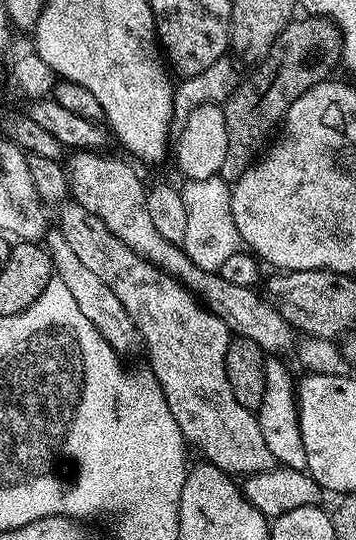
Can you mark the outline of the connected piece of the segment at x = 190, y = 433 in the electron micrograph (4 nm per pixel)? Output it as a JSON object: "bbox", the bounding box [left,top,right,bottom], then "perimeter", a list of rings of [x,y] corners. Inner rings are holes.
{"bbox":[58,204,277,476],"perimeter":[[[77,204],[65,205],[61,210],[64,211],[60,214],[58,229],[66,236],[66,240],[70,240],[70,248],[74,248],[74,252],[78,252],[78,258],[82,260],[82,264],[86,264],[86,268],[90,268],[90,272],[94,272],[94,276],[98,276],[98,280],[102,280],[102,284],[106,284],[106,288],[110,288],[110,292],[114,292],[114,296],[118,296],[118,300],[122,300],[122,308],[126,308],[130,320],[134,320],[134,324],[140,333],[143,349],[145,351],[148,349],[148,362],[152,365],[150,367],[150,373],[155,378],[156,383],[162,388],[162,392],[166,396],[166,404],[170,404],[170,412],[174,412],[174,420],[178,420],[178,428],[182,428],[182,436],[184,437],[185,443],[192,448],[197,446],[204,453],[201,455],[207,461],[213,462],[219,470],[223,470],[226,474],[247,476],[249,474],[266,473],[268,470],[273,469],[277,465],[277,455],[268,447],[266,440],[262,436],[259,417],[253,411],[242,408],[242,404],[238,404],[238,400],[234,400],[234,392],[230,392],[230,384],[226,380],[226,348],[230,341],[228,326],[219,316],[208,310],[200,298],[192,293],[179,278],[173,274],[168,274],[154,263],[148,262],[138,252],[132,251],[126,243],[123,243],[118,236],[114,236],[114,233],[110,232],[109,228],[106,228],[106,224],[98,216],[92,215],[86,208]]]}

